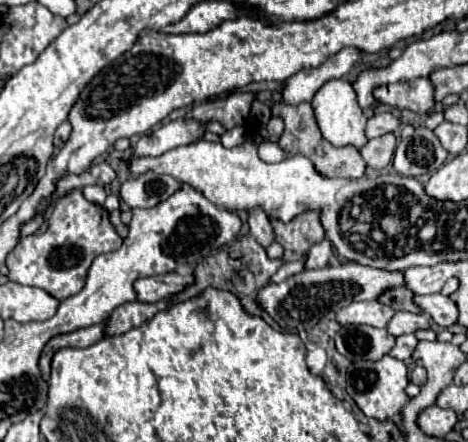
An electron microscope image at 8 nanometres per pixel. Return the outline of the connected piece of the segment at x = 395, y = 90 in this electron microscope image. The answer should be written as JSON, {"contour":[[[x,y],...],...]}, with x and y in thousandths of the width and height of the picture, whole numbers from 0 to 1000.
{"contour":[[[891,176],[865,190],[823,190],[801,204],[801,222],[840,244],[921,258],[929,244],[929,195],[917,176]]]}

